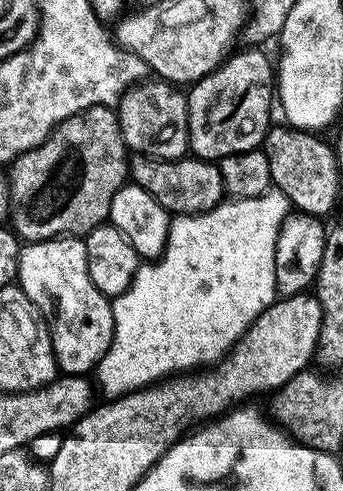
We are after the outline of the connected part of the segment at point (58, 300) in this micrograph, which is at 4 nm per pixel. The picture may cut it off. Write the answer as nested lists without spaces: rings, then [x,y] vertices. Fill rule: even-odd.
[[[66,235],[50,240],[25,243],[20,250],[18,287],[30,298],[52,296],[52,304],[56,307],[56,317],[53,318],[52,324],[50,323],[50,335],[57,369],[69,376],[84,376],[91,373],[112,345],[114,314],[112,313],[112,300],[103,296],[90,278],[83,239]]]

